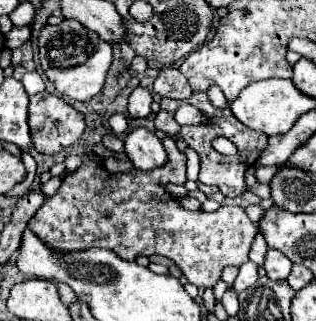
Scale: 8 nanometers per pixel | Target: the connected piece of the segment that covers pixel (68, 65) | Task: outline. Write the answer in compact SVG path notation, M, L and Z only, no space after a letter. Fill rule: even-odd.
M63 19L59 25L45 25L39 33L39 61L43 73L63 97L89 101L103 89L113 57L111 45L101 41L97 33L85 29L79 21Z

